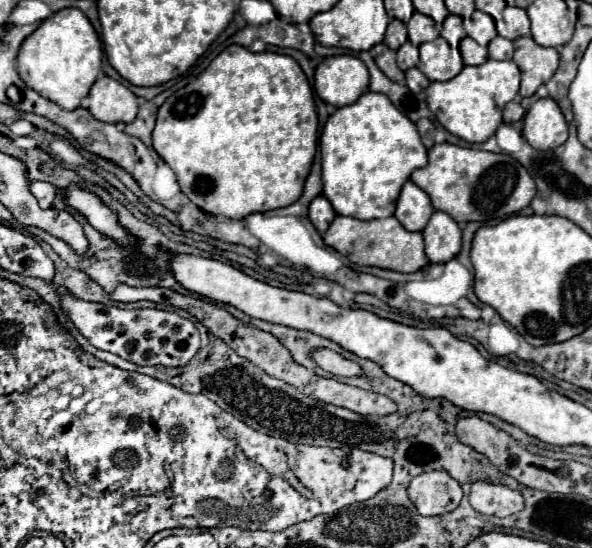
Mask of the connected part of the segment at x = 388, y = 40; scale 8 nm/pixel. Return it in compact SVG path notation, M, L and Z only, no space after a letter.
M392 19L388 29L386 29L386 37L384 37L384 43L390 47L390 49L398 49L404 41L408 41L408 35L406 35L406 25L402 21L396 21Z

